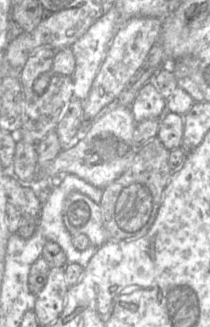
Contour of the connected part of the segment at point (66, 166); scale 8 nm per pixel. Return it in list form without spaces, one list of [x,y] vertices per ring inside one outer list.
[[[117,104],[107,106],[99,117],[82,126],[81,134],[70,146],[64,147],[51,162],[41,164],[37,176],[52,178],[59,173],[74,174],[91,185],[104,189],[131,165],[141,146],[134,141],[136,124],[130,107]]]

